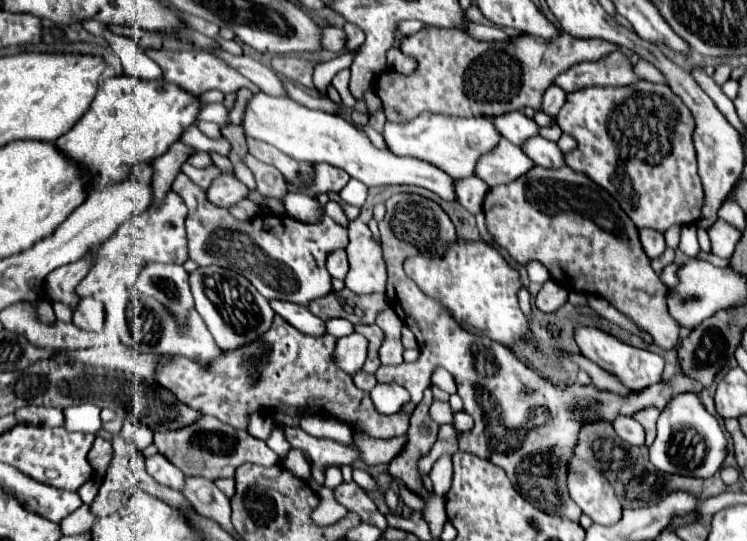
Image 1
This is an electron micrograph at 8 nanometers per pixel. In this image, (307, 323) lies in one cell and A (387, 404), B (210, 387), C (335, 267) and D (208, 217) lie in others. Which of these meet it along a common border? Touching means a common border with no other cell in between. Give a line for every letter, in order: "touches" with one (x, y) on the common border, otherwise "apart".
A: apart
B: touches (297, 328)
C: apart
D: touches (289, 301)

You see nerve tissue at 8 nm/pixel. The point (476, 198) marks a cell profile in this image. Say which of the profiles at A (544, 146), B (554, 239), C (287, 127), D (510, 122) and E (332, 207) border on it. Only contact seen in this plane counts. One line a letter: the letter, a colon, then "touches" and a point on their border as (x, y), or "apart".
A: apart
B: touches (484, 198)
C: touches (453, 189)
D: apart
E: apart

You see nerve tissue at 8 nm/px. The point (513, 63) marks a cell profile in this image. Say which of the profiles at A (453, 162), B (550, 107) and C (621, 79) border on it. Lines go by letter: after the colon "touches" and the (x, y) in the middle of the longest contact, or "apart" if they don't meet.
A: touches (440, 114)
B: touches (543, 94)
C: touches (582, 61)

